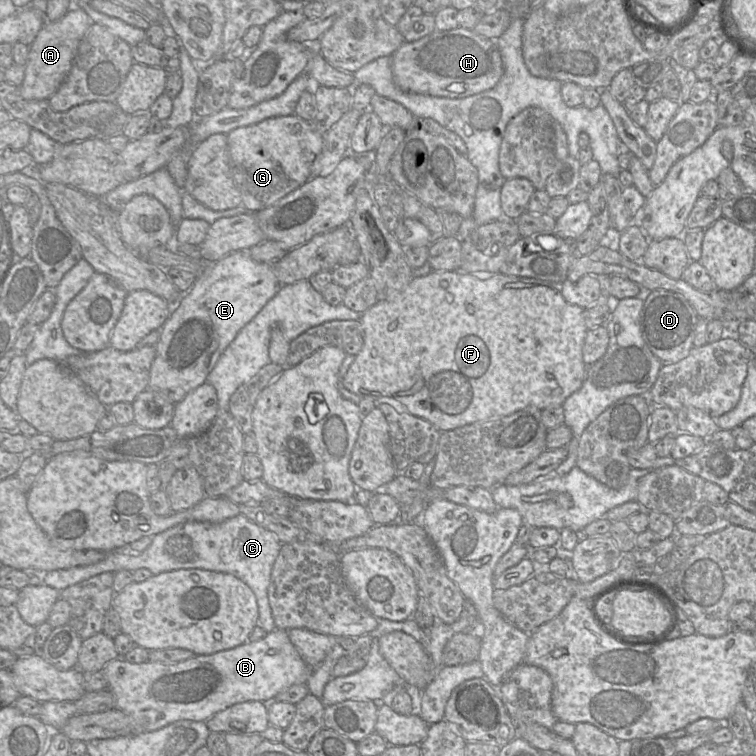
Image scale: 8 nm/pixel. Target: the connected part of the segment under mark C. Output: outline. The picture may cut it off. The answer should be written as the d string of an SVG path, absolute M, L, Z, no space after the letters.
M242 513L220 523L208 521L188 521L177 524L154 536L147 549L133 553L129 548L114 550L101 561L67 569L59 569L42 574L43 583L62 591L74 584L104 572L116 573L120 570L135 571L146 568L153 575L179 569L204 569L236 576L246 583L257 599L258 623L267 633L276 629L268 598L271 573L282 543L277 536Z

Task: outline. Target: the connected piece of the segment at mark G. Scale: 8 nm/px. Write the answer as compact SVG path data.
M296 115L265 119L257 124L239 127L227 134L233 179L241 192L242 204L256 213L279 201L312 178L312 165L321 153L323 137L309 121Z

